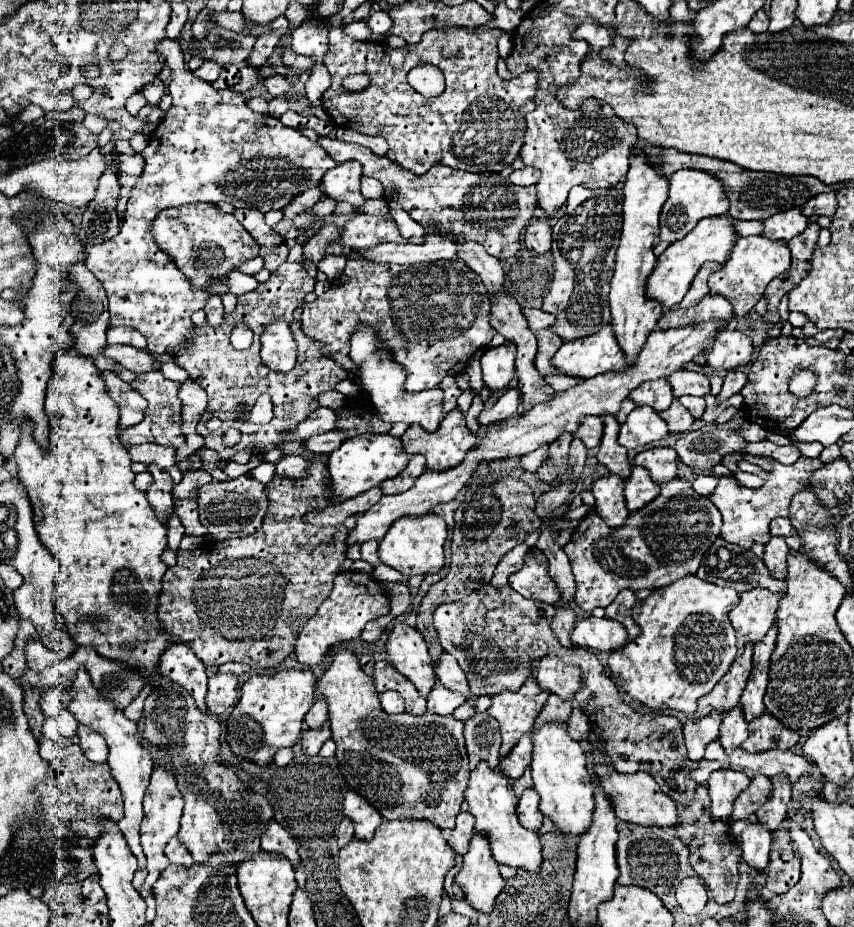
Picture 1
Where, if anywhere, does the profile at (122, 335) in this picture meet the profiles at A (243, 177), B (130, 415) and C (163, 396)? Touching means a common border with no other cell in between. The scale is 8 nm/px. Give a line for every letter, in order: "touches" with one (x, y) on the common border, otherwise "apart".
A: touches (133, 329)
B: apart
C: apart

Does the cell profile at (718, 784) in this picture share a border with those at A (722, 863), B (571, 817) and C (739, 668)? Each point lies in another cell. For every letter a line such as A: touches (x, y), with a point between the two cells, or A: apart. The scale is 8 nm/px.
A: touches (717, 820)
B: apart
C: apart

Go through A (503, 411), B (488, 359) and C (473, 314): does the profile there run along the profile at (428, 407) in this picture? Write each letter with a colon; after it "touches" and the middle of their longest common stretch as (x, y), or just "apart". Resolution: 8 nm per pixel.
A: apart
B: apart
C: touches (390, 354)

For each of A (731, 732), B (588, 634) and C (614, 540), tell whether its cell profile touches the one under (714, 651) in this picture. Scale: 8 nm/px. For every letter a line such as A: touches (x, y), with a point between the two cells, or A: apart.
A: apart
B: touches (621, 648)
C: touches (674, 581)

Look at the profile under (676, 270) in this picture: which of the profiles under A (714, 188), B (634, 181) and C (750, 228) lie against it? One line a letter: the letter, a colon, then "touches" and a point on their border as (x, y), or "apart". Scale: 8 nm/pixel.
A: touches (695, 226)
B: touches (645, 284)
C: touches (734, 229)

